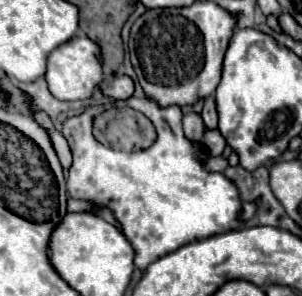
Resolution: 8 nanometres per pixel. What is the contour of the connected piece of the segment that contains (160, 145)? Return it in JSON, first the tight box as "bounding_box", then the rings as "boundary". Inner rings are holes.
{"bounding_box":[61,97,241,271],"boundary":[[[132,97],[128,105],[141,111],[147,119],[153,119],[157,139],[153,147],[145,151],[125,153],[101,145],[91,133],[93,111],[89,109],[81,115],[67,117],[61,125],[61,133],[73,151],[73,167],[67,179],[71,197],[113,211],[123,227],[123,235],[135,249],[135,267],[143,271],[149,263],[185,243],[237,227],[241,201],[237,187],[223,173],[207,173],[203,169],[195,145],[183,135],[183,113],[179,107],[161,109],[148,97]]]}

